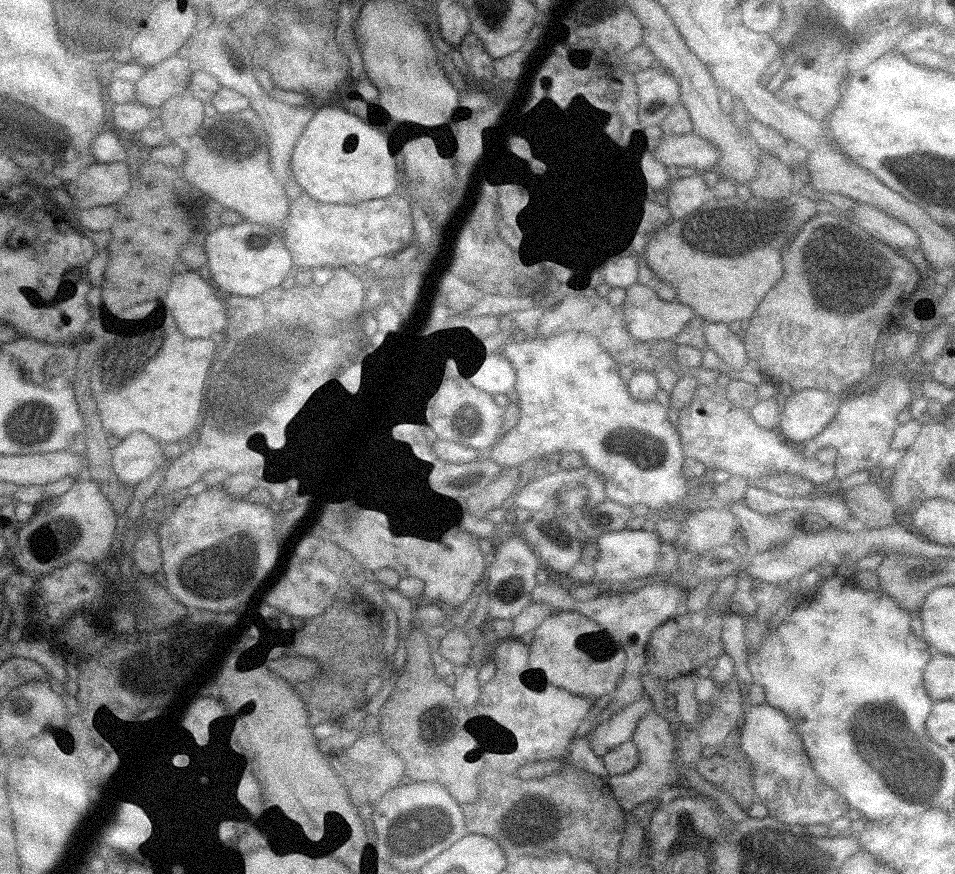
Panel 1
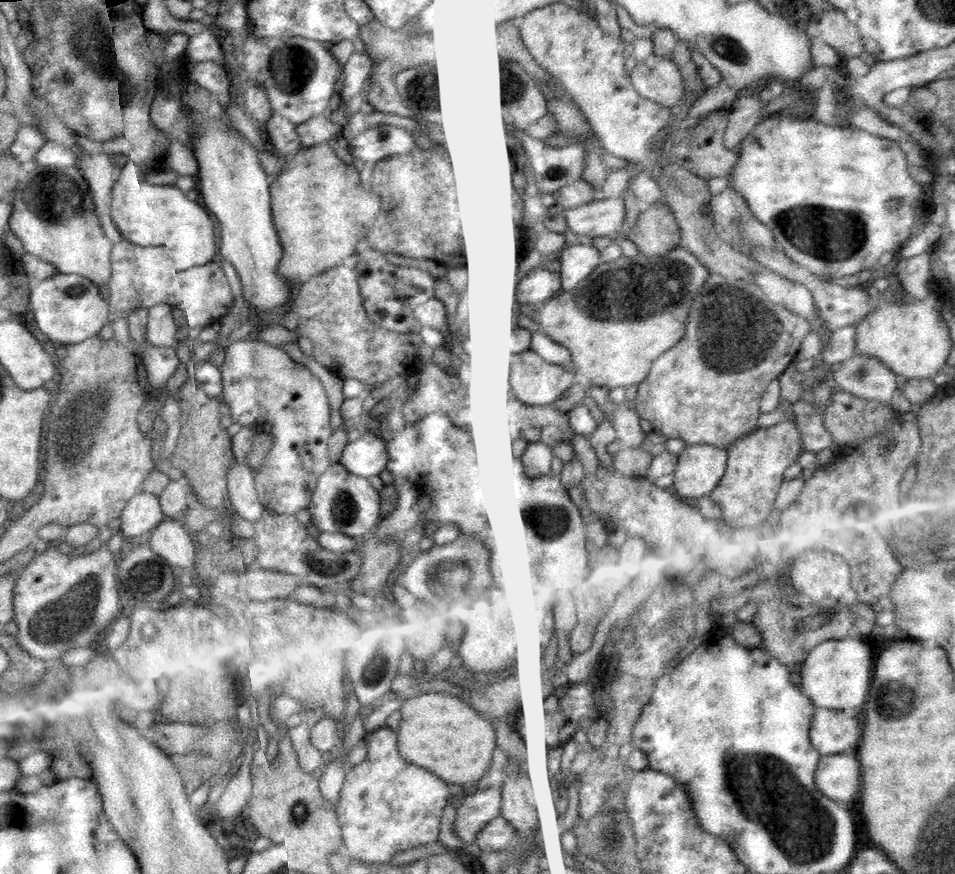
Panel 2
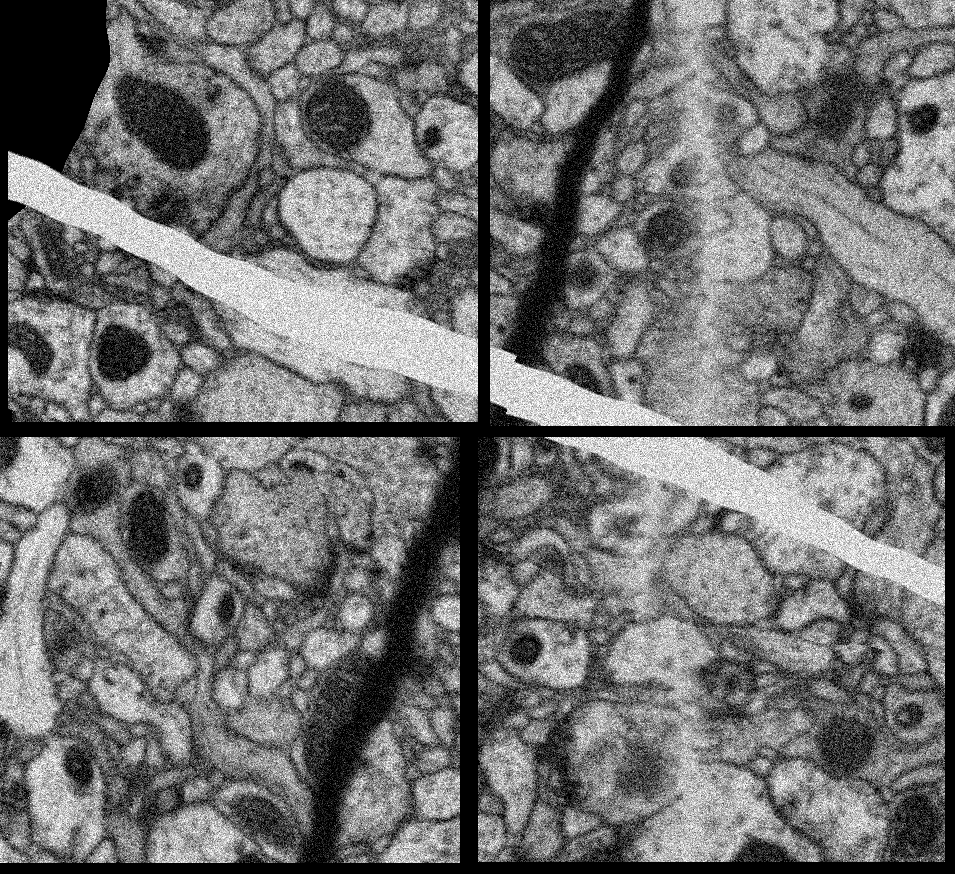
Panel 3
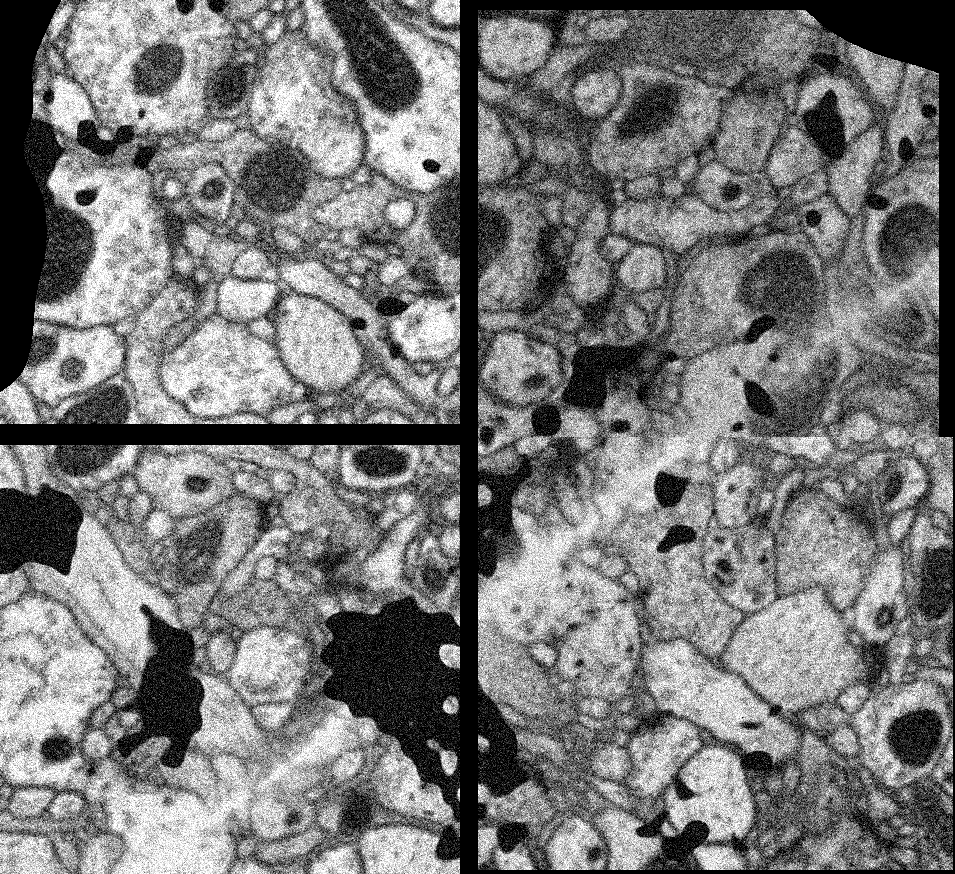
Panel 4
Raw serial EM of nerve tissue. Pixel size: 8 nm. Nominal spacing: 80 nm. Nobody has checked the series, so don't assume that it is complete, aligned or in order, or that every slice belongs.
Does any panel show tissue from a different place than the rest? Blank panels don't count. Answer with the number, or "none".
none

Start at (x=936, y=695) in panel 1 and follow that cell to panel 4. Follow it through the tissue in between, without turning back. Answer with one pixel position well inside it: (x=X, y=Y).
(x=452, y=7)

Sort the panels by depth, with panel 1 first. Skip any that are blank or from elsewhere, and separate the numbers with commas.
1, 2, 3, 4

